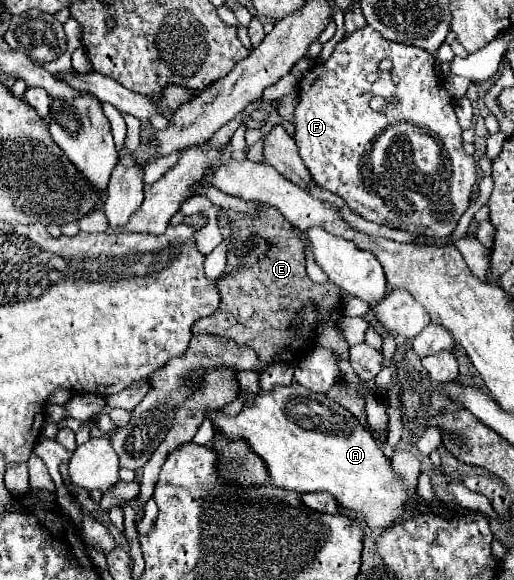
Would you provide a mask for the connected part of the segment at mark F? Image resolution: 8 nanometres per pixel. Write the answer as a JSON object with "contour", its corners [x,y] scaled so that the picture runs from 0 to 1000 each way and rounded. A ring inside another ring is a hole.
{"contour":[[[720,45],[693,52],[658,72],[634,107],[615,110],[584,138],[572,241],[615,317],[669,341],[689,369],[809,407],[864,410],[879,403],[895,372],[911,362],[914,334],[926,317],[926,279],[899,255],[899,221],[883,197],[883,172],[868,162],[840,114],[844,97],[829,86],[747,69]],[[724,166],[751,172],[739,193],[720,186]],[[767,210],[798,210],[833,224],[860,259],[852,293],[829,300],[829,307],[805,314],[805,321],[774,324],[774,334],[759,328],[759,317],[739,321],[739,300],[728,297],[724,279],[712,279],[720,276],[716,266],[732,234]]]}

